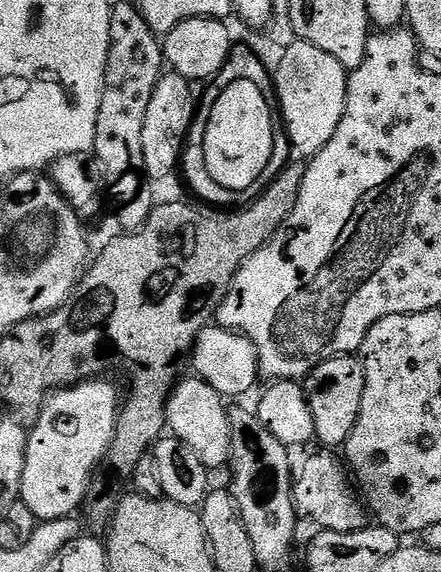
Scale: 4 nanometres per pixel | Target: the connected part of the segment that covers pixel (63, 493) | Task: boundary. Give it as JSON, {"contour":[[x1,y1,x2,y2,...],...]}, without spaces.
{"contour":[[89,380,78,386,69,386,67,390,57,390,45,402,39,418,31,427,19,501,24,502,25,508,40,522,73,517,83,507,88,484,112,447,116,421,120,419,122,409,122,394,116,391,114,383,100,381,104,380]]}

